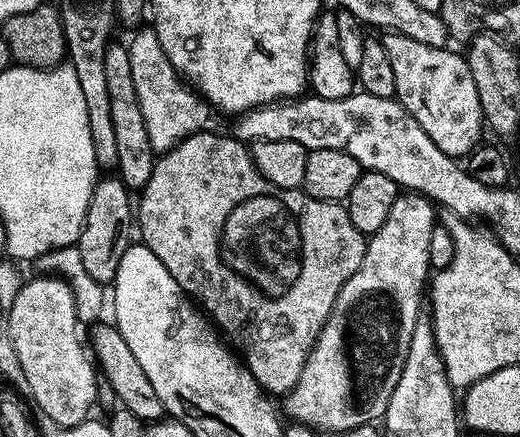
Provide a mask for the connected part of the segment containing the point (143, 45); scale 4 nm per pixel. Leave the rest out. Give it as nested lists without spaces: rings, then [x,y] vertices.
[[[154,27],[142,28],[138,29],[140,32],[127,44],[129,66],[133,69],[133,86],[137,89],[137,102],[141,102],[141,118],[145,118],[145,130],[149,130],[149,142],[160,153],[165,153],[194,132],[204,131],[208,127],[207,119],[210,118],[211,112],[213,113],[213,108],[184,77],[175,71],[161,46],[161,38],[157,38]]]

